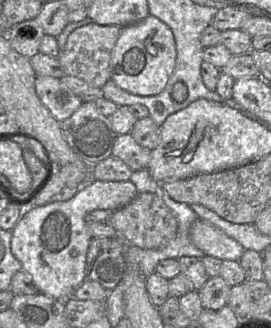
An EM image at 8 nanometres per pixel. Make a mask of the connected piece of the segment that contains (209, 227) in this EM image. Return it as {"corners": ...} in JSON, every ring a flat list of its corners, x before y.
{"corners":[[197,218,190,227,192,243,206,256,239,261,245,249,235,239,208,221]]}

